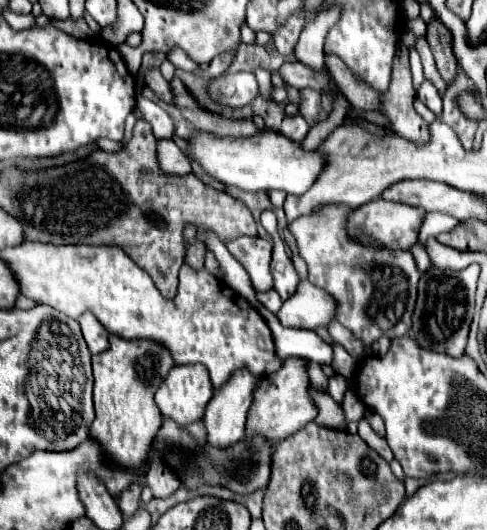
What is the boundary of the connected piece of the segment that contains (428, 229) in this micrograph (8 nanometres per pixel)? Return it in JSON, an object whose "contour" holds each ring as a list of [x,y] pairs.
{"contour":[[[425,213],[421,229],[419,229],[419,243],[425,245],[425,241],[429,237],[437,237],[439,233],[445,233],[449,229],[453,229],[459,221],[455,217],[443,215],[443,213]]]}

